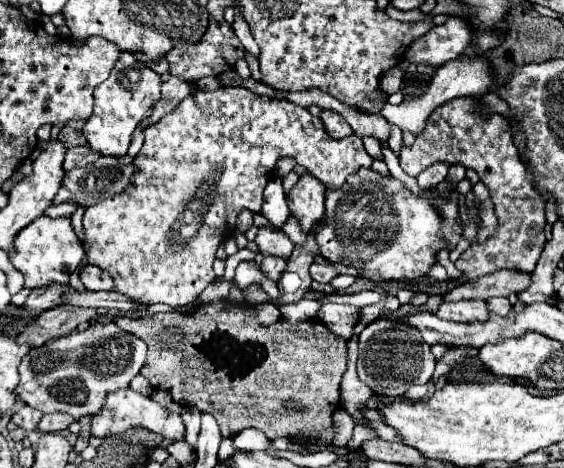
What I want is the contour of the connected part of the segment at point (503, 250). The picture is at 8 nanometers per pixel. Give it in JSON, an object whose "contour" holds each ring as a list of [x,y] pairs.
{"contour":[[[455,98],[443,102],[431,116],[423,132],[407,148],[399,152],[401,168],[409,176],[419,176],[427,166],[437,162],[463,164],[473,168],[479,178],[491,190],[491,200],[499,218],[497,232],[483,244],[471,244],[455,262],[467,280],[497,272],[501,268],[517,268],[523,272],[533,272],[543,246],[545,246],[545,202],[535,190],[533,182],[527,178],[527,170],[519,158],[519,152],[513,144],[509,122],[505,116],[491,112],[483,116],[485,106],[477,98]]]}

